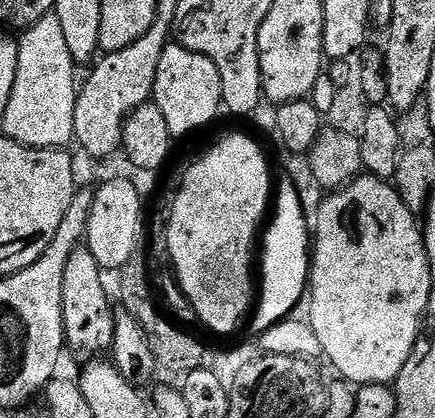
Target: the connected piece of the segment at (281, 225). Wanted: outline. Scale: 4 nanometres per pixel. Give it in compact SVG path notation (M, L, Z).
M290 179L277 180L276 198L272 203L272 215L274 211L274 220L265 228L264 234L260 239L260 251L262 247L262 300L257 300L256 310L253 312L252 318L249 320L250 327L254 333L261 333L269 329L272 325L276 325L282 319L287 318L291 314L290 311L298 302L303 302L304 296L308 291L308 280L310 277L310 265L312 262L312 235L308 230L308 215L306 219L306 211L302 208L302 203L298 200L298 187Z

